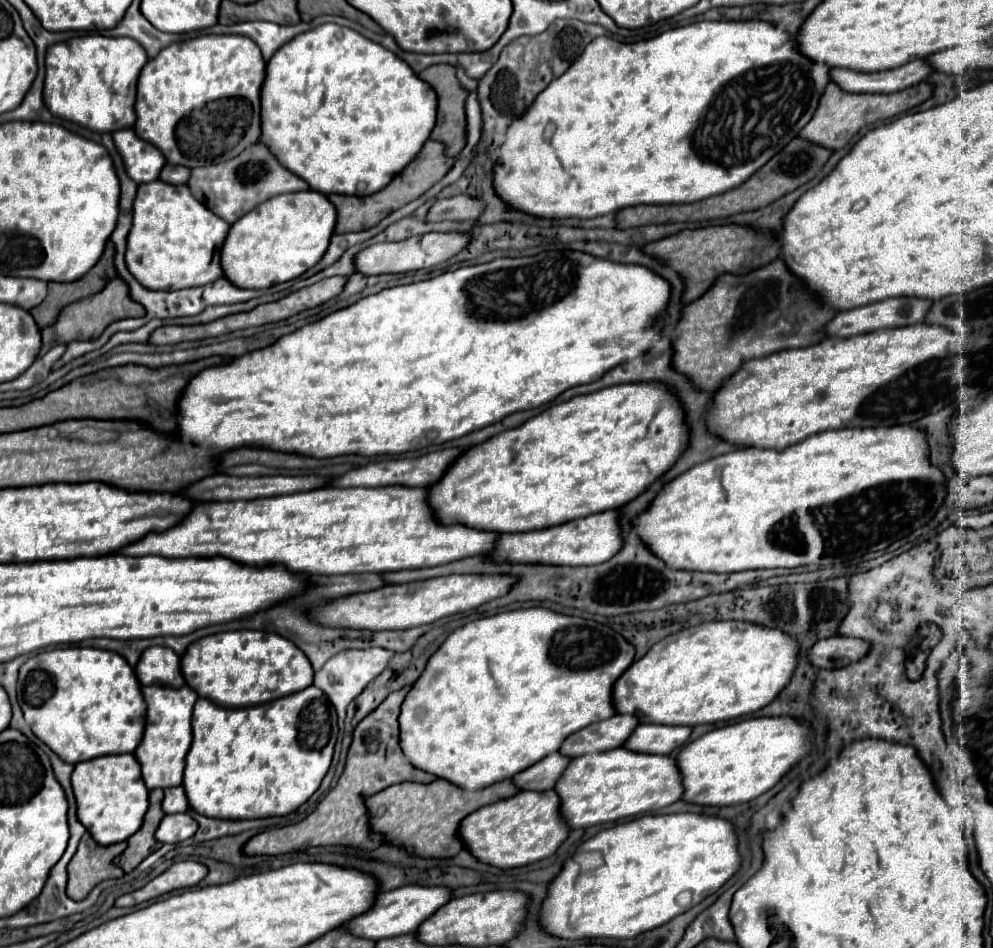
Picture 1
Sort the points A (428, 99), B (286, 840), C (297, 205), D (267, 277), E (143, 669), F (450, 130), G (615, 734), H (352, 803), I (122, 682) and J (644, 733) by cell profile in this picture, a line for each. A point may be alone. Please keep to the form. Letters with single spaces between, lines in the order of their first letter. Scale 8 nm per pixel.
A
B H
C D
E
F
G
I
J

